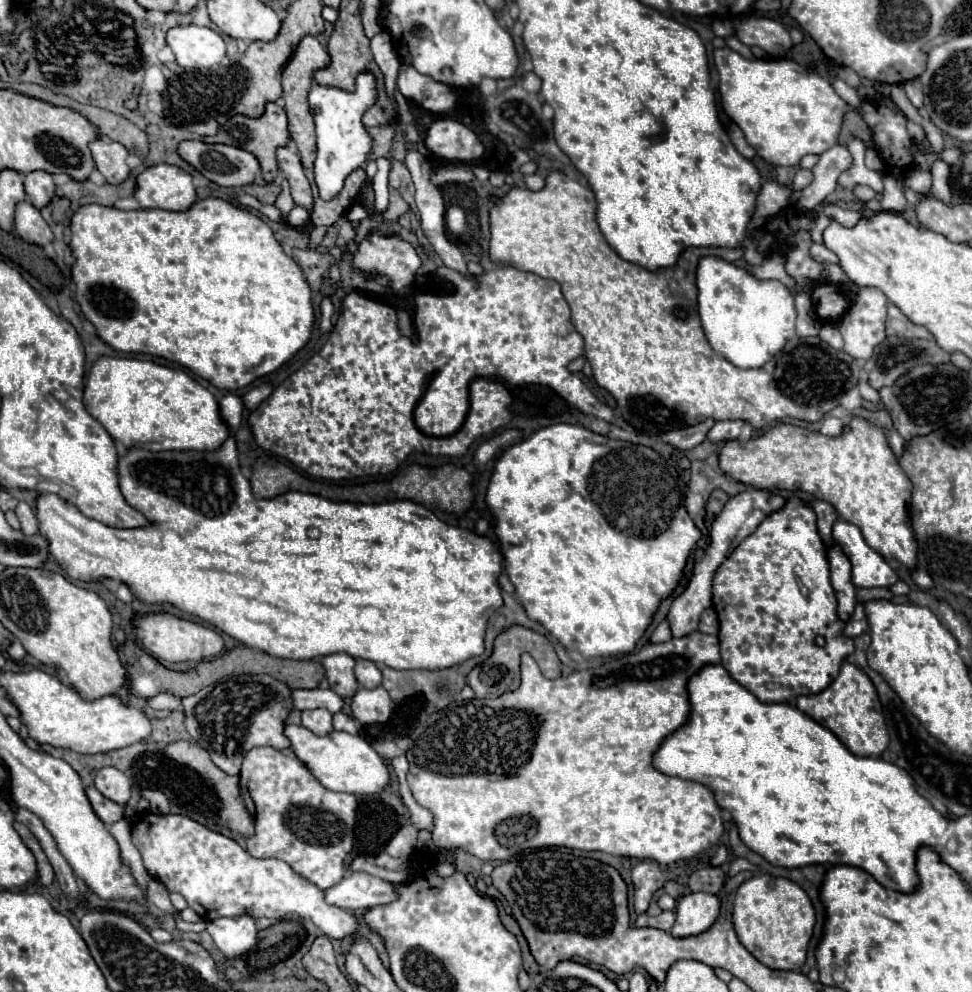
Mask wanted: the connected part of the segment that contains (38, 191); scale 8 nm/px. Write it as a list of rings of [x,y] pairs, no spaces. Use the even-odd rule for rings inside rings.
[[[32,171],[30,175],[24,175],[24,189],[26,201],[30,201],[36,209],[44,209],[52,201],[56,187],[52,175],[46,175],[46,171]]]

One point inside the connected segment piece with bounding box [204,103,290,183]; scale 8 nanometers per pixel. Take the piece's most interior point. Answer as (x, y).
(262, 136)

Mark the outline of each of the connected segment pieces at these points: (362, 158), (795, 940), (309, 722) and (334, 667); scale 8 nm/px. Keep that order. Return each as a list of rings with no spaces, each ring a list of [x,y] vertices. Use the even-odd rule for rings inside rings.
[[[370,71],[360,73],[356,77],[354,93],[338,91],[336,87],[322,87],[314,83],[308,99],[310,99],[310,111],[314,115],[315,132],[318,135],[318,157],[314,162],[314,180],[320,197],[324,201],[330,201],[340,193],[346,177],[352,171],[360,169],[372,153],[372,137],[362,125],[362,115],[378,99],[376,77]]]
[[[768,873],[748,879],[736,891],[732,919],[740,943],[766,967],[796,971],[804,965],[816,925],[816,911],[806,891],[794,881]]]
[[[310,709],[302,711],[302,725],[316,735],[328,735],[334,731],[332,715],[326,709]]]
[[[336,653],[324,657],[326,677],[330,681],[330,689],[336,691],[344,699],[352,699],[360,689],[354,677],[354,659],[346,653]]]

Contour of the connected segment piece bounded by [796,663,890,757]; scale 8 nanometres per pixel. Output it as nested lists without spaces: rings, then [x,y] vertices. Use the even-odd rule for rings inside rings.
[[[844,663],[840,667],[840,675],[822,693],[798,697],[796,707],[822,727],[830,729],[854,755],[880,757],[880,753],[890,743],[876,689],[872,681],[864,675],[864,671],[860,671],[852,663]]]

